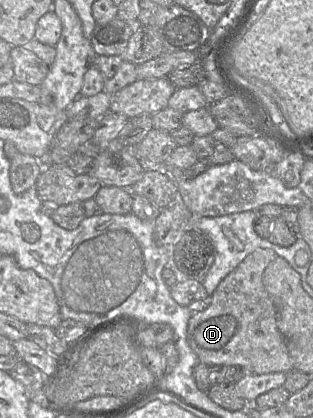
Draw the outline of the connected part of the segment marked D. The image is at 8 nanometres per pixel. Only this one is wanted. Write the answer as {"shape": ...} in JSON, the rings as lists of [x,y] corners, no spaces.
{"shape":[[[255,249],[220,281],[210,305],[191,315],[187,342],[199,362],[209,367],[238,365],[248,374],[257,375],[294,370],[286,341],[277,327],[276,307],[262,280],[266,267],[276,257],[273,249]]]}

